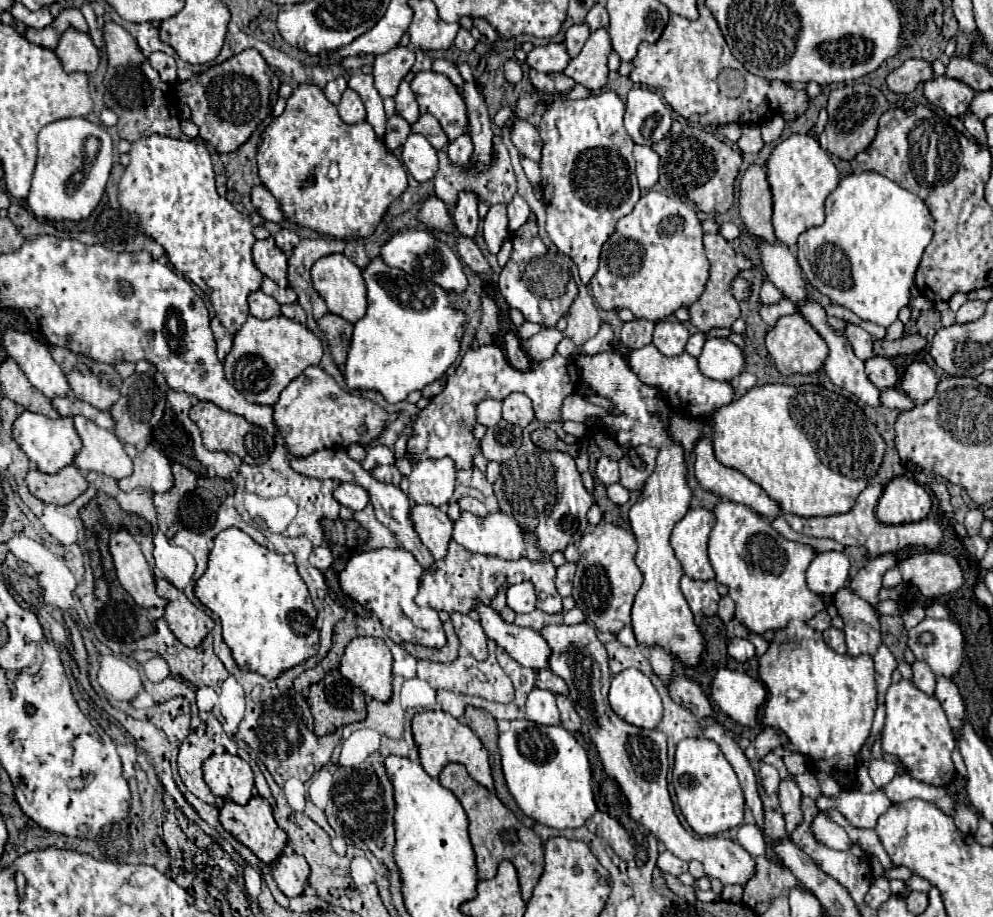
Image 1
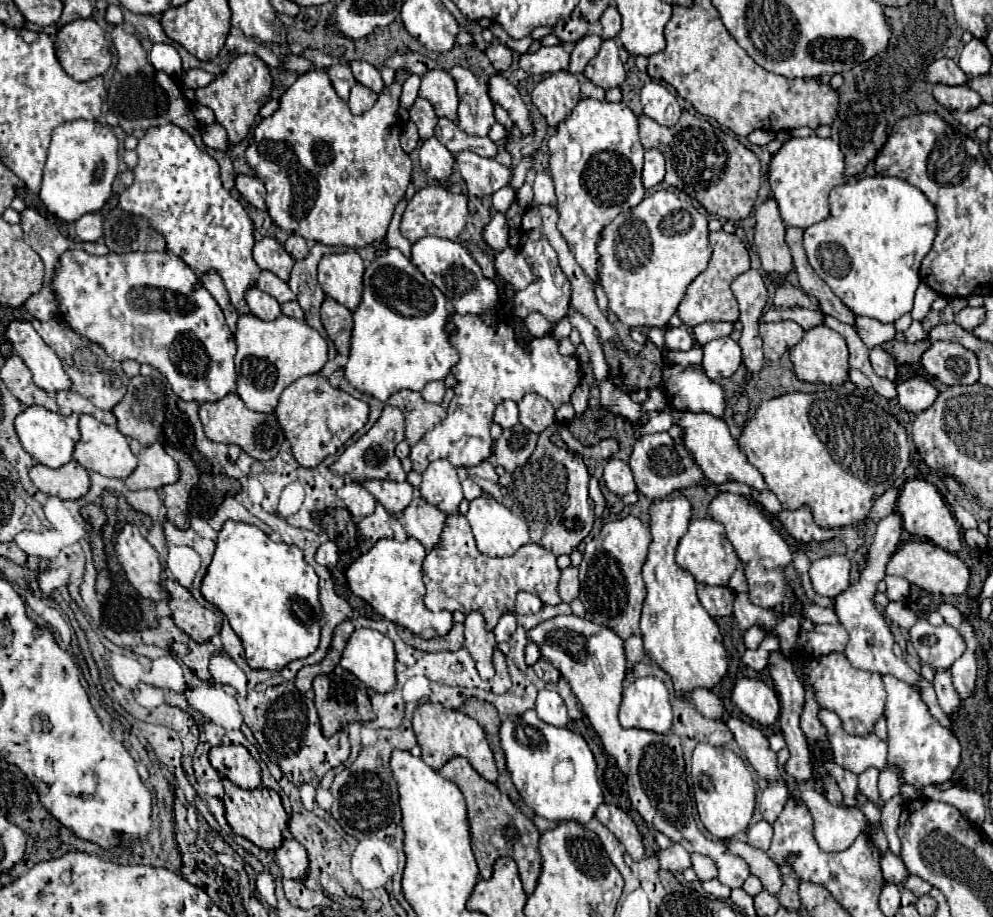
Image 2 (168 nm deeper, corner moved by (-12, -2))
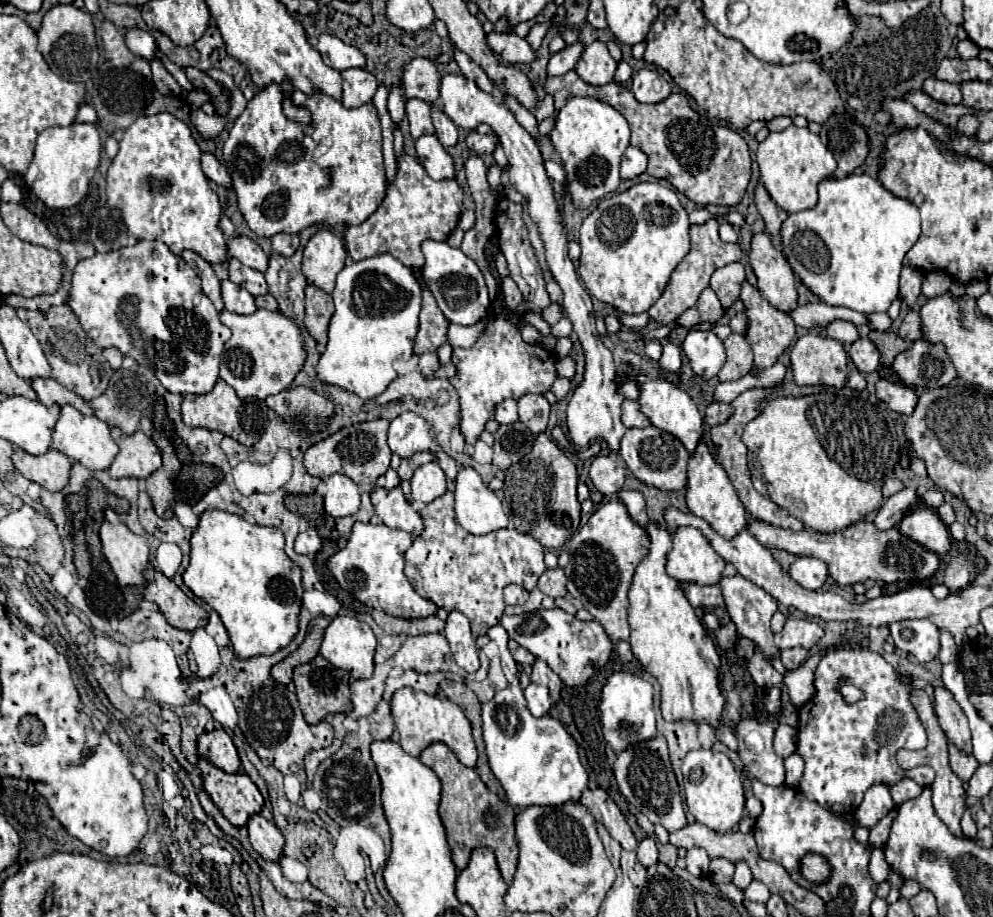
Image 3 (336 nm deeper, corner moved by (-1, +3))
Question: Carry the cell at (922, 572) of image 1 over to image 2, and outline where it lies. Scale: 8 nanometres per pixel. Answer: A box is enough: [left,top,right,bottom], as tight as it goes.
[887,542,969,596]

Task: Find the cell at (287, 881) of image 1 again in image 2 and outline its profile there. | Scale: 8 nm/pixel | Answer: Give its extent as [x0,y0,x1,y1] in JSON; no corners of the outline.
[275,840,309,880]

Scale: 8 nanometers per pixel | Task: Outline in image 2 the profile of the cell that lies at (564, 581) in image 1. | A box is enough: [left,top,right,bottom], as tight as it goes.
[559,566,579,602]

